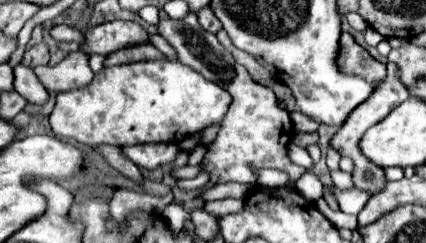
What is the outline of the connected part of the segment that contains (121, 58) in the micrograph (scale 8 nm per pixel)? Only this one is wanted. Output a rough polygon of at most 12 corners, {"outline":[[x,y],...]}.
{"outline":[[136,44],[106,56],[106,66],[164,58],[152,44]]}

